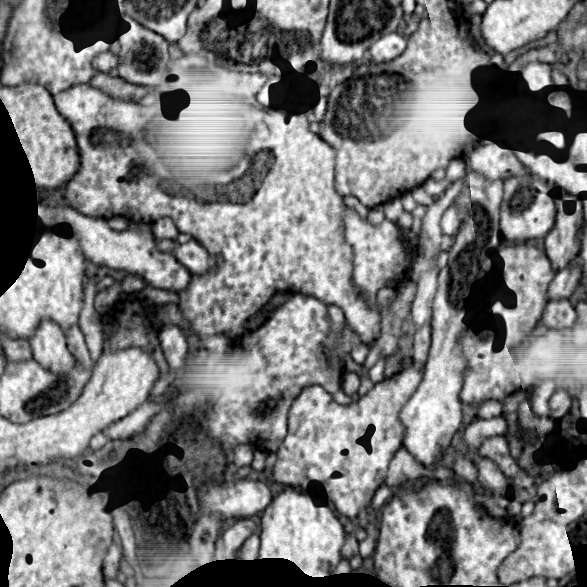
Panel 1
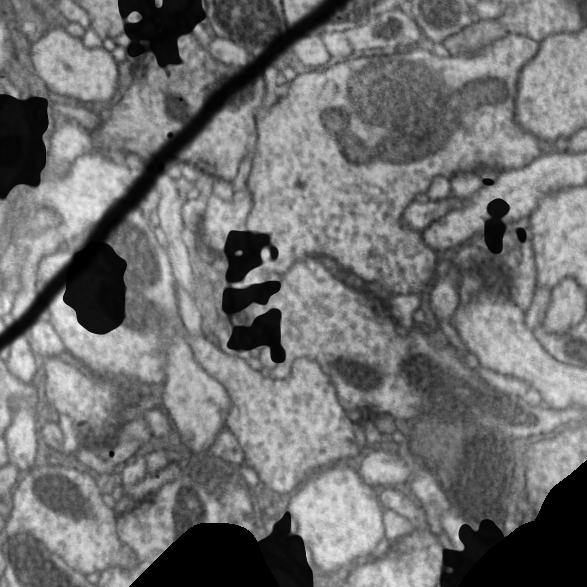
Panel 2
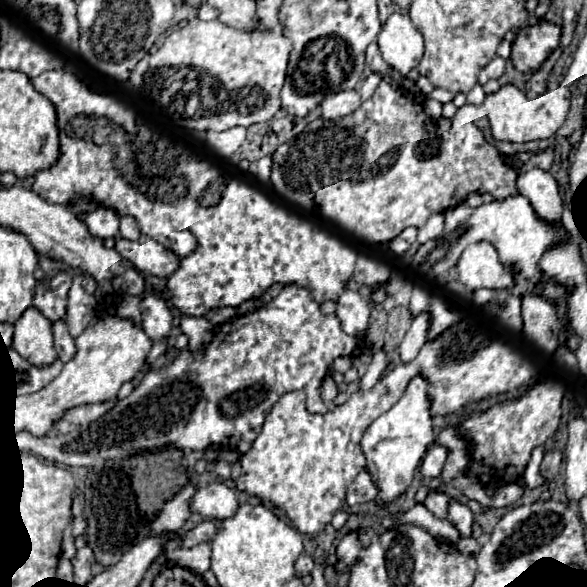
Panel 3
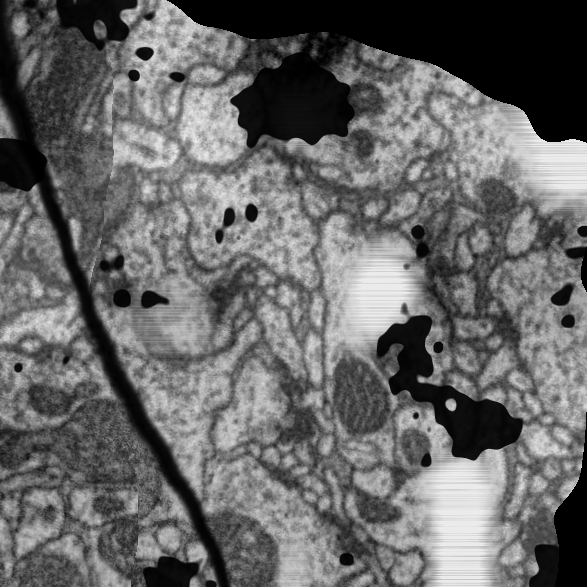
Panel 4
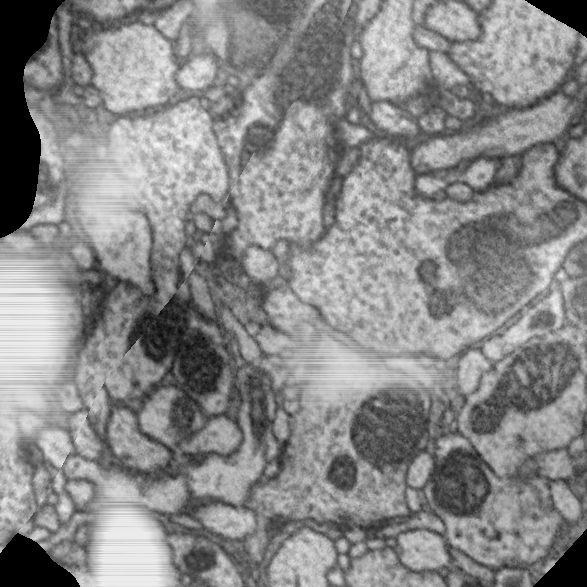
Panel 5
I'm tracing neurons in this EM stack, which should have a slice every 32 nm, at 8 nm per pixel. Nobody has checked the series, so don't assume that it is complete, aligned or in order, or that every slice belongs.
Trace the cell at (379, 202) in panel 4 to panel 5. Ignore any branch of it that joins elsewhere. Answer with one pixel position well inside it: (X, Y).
(43, 234)

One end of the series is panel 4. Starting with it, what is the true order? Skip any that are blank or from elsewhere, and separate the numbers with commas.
4, 1, 2, 3, 5

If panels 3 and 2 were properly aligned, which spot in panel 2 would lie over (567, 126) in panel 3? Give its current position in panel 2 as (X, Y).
(36, 82)

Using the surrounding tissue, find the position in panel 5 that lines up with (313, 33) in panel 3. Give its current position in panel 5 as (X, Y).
(490, 497)

